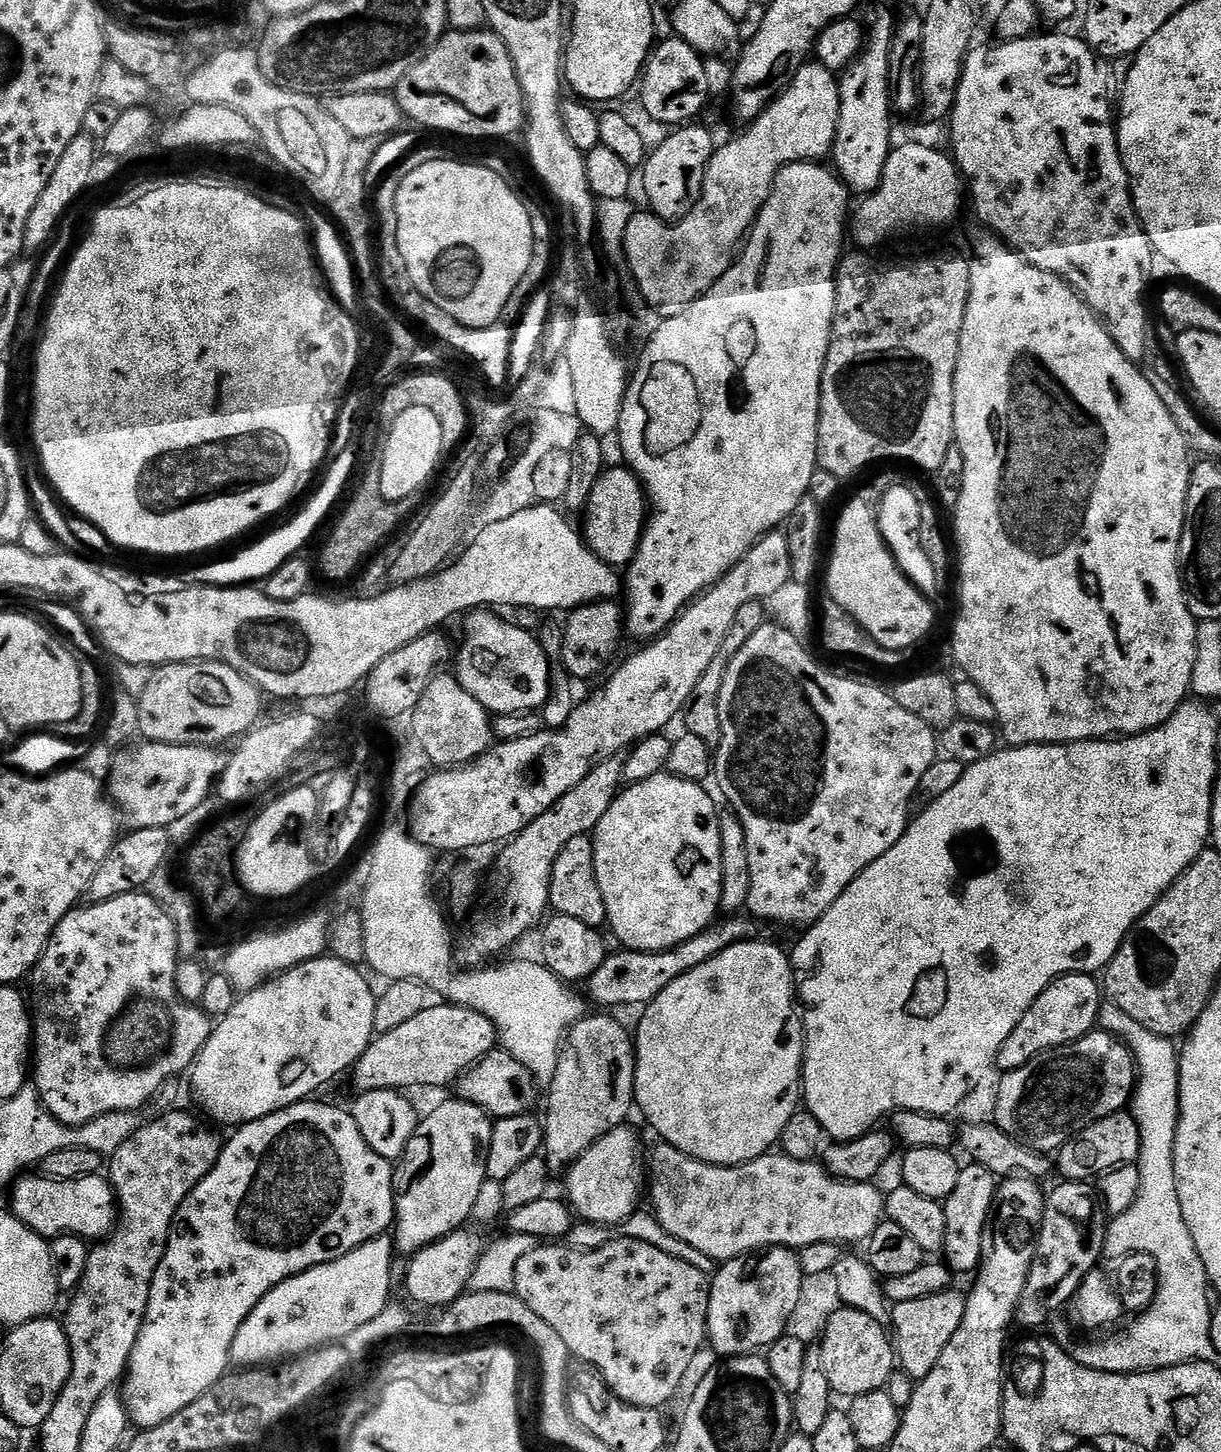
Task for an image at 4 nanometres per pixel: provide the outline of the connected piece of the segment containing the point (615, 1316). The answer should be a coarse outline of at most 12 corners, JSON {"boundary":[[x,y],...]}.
{"boundary":[[644,1240],[532,1248],[514,1292],[627,1404],[705,1347],[709,1277]]}

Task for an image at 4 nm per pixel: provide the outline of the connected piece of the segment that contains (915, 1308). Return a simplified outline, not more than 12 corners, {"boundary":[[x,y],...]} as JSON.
{"boundary":[[965,1293],[902,1302],[890,1335],[905,1376],[934,1370],[966,1314]]}

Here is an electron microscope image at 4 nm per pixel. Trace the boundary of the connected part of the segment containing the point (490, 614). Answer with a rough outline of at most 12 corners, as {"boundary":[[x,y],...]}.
{"boundary":[[473,610],[454,677],[489,714],[532,714],[549,689],[545,645]]}

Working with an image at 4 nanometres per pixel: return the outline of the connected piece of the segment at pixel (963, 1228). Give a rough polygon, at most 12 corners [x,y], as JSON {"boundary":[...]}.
{"boundary":[[961,1167],[943,1201],[942,1260],[953,1273],[979,1269],[998,1178]]}

